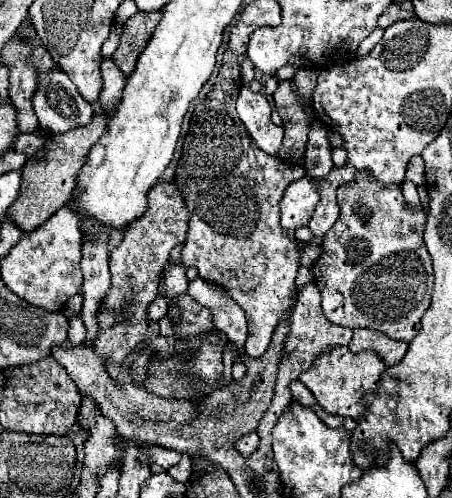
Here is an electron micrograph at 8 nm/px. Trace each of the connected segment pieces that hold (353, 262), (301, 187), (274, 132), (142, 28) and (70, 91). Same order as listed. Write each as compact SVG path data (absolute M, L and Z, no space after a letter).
M369 176L357 178L353 184L337 188L337 202L341 214L329 232L323 236L321 256L313 262L313 280L321 290L323 314L337 326L345 328L371 328L385 332L391 338L411 342L421 328L421 316L431 304L433 266L431 256L423 242L425 212L409 208L401 188L381 188Z
M301 178L301 180L295 180L293 184L289 184L279 202L281 226L285 230L295 230L295 228L307 224L319 198L321 198L319 186L313 178L311 180Z
M243 86L237 98L237 114L249 130L249 136L255 144L267 152L276 155L282 145L284 129L271 120L273 108L265 95L251 92L249 86Z
M137 12L133 18L129 18L123 24L123 34L121 34L121 42L119 48L113 54L113 62L117 64L117 68L123 72L123 76L127 78L133 68L135 62L139 58L139 54L143 52L143 48L147 46L155 26L161 20L161 12Z
M51 72L49 76L39 76L39 84L37 84L37 92L33 94L33 110L39 118L39 124L41 124L41 130L49 130L53 134L63 134L63 132L69 132L73 128L79 128L79 126L87 126L93 116L95 116L95 110L93 106L79 94L79 90L75 88L75 84L69 80L69 76L65 72Z

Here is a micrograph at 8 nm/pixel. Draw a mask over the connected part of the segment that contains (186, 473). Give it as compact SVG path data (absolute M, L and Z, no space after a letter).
M183 456L181 462L177 462L173 468L169 468L169 476L177 482L185 482L191 476L191 458Z

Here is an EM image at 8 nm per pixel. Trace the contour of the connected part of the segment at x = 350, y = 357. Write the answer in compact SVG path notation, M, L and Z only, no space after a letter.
M335 346L329 352L319 354L315 360L317 362L313 362L313 366L307 372L303 372L299 380L313 392L313 396L317 398L319 406L325 412L337 416L351 416L359 420L367 410L363 398L377 390L379 378L387 368L381 356L373 350L363 350L359 354L353 354L347 346Z

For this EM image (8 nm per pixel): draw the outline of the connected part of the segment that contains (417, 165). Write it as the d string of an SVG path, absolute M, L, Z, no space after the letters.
M413 156L413 160L409 160L407 166L407 180L411 180L413 184L423 184L425 182L425 168L423 168L423 158L421 156Z

